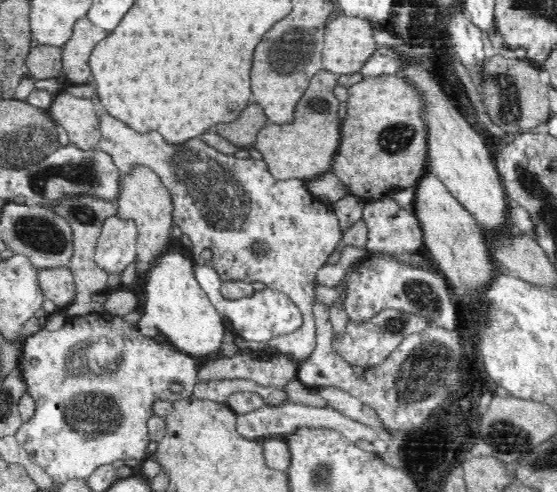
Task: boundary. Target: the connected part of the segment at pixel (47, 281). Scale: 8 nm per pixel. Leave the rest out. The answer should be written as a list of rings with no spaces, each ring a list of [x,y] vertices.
[[[37,268],[36,276],[44,297],[53,301],[56,306],[63,307],[75,300],[74,277],[69,268]]]

